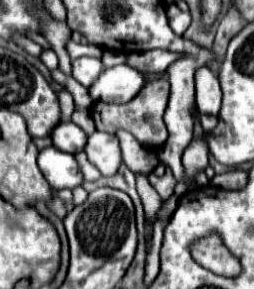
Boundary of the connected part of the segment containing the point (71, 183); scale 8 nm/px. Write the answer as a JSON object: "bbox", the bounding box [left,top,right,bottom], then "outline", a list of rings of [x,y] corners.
{"bbox":[37,147,83,191],"outline":[[[47,147],[39,153],[37,165],[47,179],[47,183],[57,191],[57,189],[73,189],[81,185],[83,175],[79,175],[79,165],[75,163],[71,153],[63,153],[55,147]]]}

